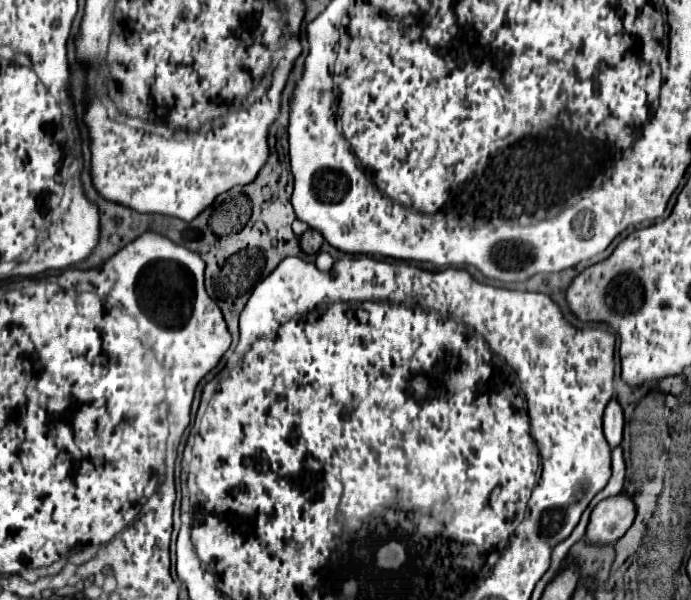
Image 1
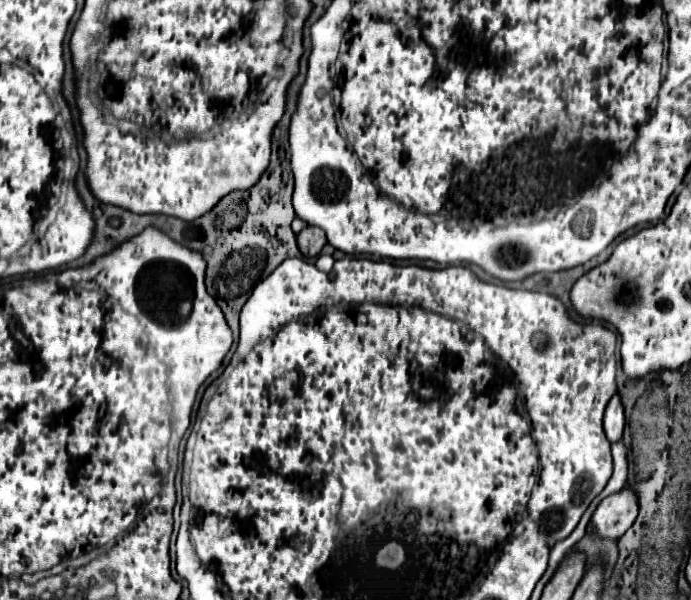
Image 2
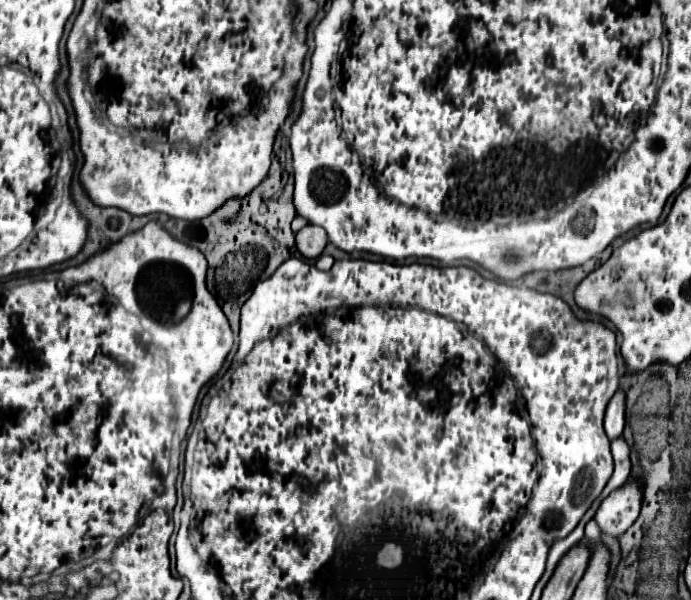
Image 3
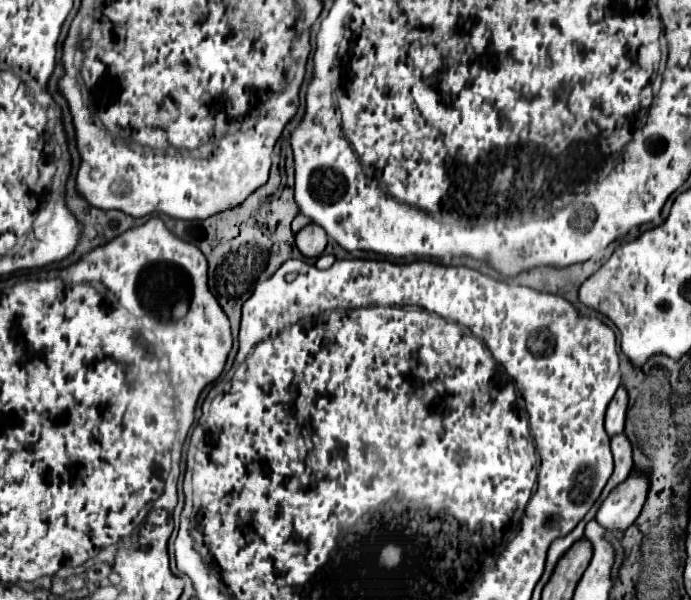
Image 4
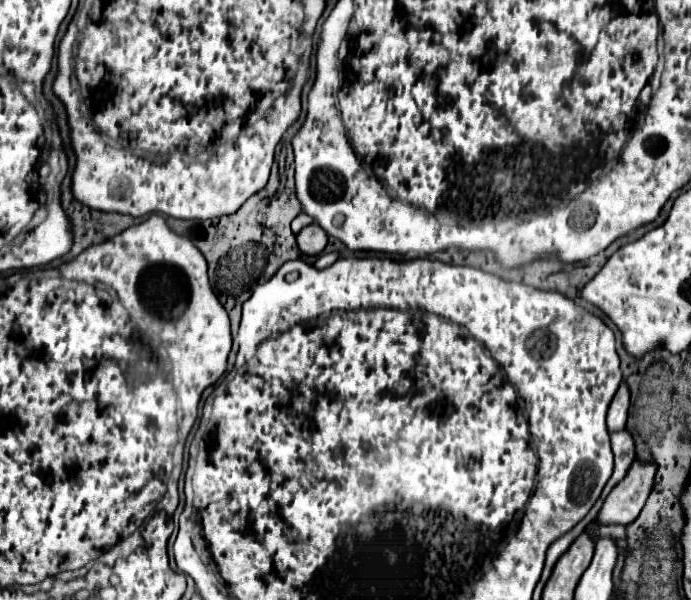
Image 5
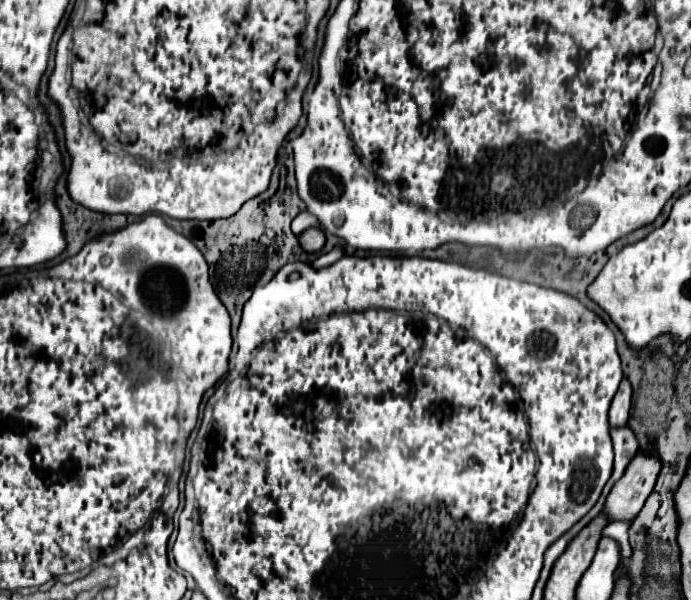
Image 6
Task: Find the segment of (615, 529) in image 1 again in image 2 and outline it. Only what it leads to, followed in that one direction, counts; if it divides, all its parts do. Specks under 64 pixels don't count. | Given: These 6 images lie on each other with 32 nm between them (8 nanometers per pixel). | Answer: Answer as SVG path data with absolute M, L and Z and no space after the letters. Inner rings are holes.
M626 486L598 504L592 522L596 526L598 536L618 540L634 524L636 516L638 516L638 496L632 488Z

